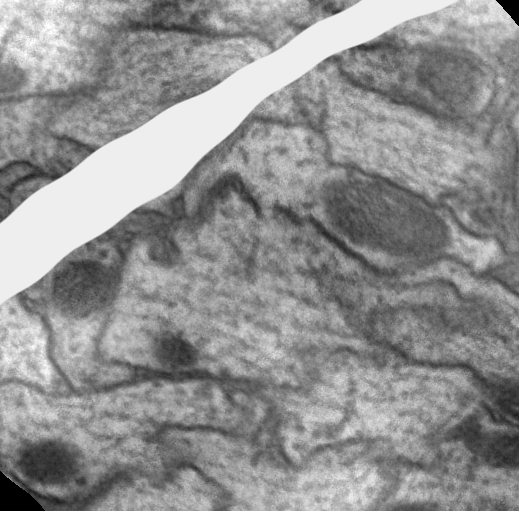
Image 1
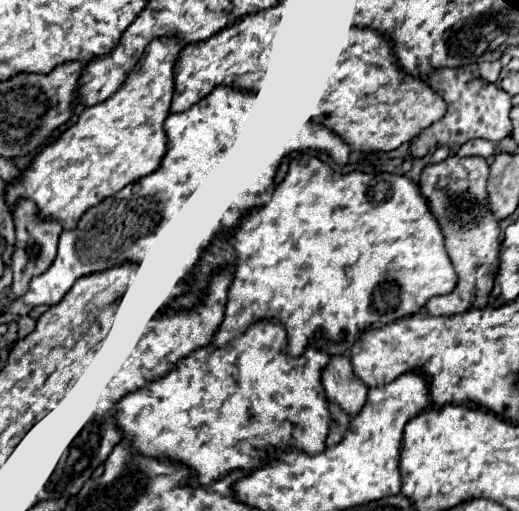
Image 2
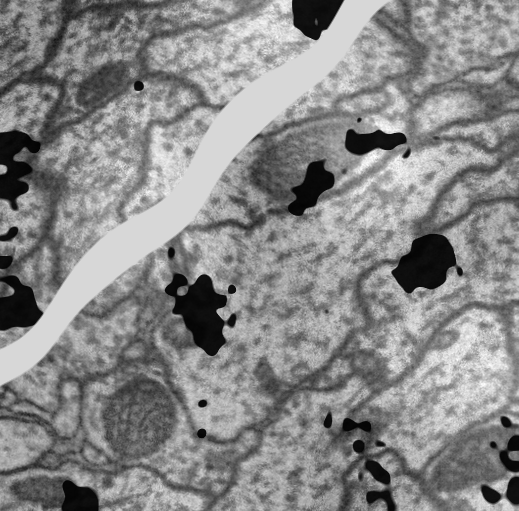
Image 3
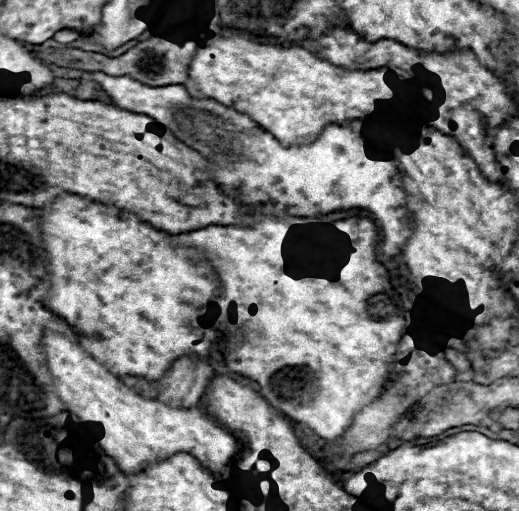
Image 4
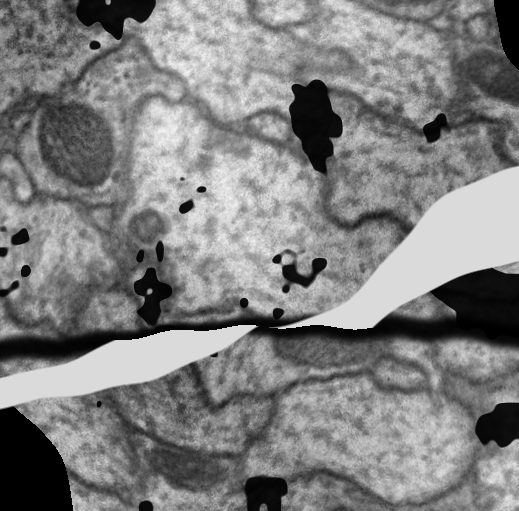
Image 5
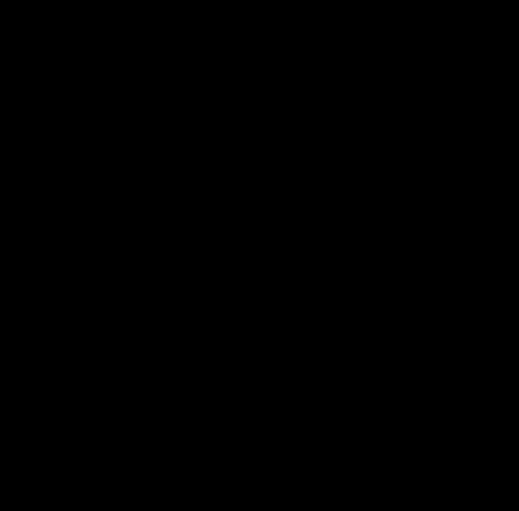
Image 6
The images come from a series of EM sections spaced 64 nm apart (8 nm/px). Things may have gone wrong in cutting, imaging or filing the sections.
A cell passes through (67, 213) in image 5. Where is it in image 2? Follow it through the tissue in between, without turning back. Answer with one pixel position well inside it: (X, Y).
(478, 109)

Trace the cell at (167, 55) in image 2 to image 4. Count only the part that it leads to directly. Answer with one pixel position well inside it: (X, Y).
(294, 94)

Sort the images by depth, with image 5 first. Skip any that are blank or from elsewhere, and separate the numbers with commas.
5, 3, 1, 2, 4

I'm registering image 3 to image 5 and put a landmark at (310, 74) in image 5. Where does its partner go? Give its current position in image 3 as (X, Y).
(383, 400)

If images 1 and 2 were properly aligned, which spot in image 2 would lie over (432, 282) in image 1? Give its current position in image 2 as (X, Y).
(102, 296)

